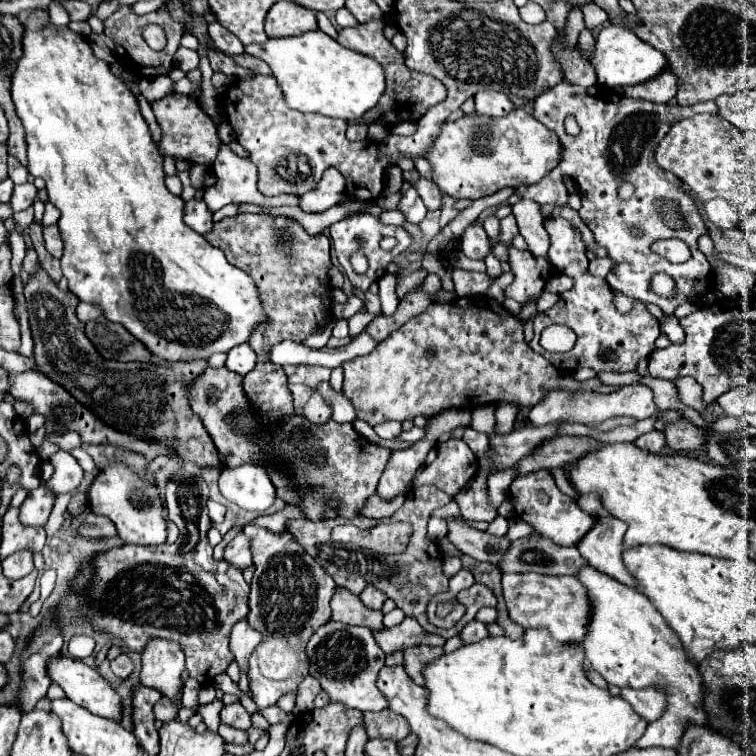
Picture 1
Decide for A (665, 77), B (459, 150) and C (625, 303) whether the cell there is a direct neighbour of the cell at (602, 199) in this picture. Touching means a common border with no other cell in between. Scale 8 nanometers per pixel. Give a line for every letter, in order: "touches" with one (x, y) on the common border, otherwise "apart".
A: touches (643, 99)
B: touches (547, 127)
C: touches (625, 294)

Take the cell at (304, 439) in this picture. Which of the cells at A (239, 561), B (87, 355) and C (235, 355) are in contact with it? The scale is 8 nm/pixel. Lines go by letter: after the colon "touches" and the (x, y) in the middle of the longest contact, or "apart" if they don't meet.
A: apart
B: touches (201, 418)
C: touches (233, 371)

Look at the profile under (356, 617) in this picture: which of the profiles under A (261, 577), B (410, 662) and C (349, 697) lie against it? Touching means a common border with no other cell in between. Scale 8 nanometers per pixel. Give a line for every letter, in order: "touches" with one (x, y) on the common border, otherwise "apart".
A: touches (329, 602)
B: apart
C: touches (351, 624)

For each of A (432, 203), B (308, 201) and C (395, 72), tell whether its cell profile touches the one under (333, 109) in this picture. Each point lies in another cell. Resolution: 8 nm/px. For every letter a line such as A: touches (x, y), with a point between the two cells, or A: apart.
A: apart
B: apart
C: touches (376, 62)

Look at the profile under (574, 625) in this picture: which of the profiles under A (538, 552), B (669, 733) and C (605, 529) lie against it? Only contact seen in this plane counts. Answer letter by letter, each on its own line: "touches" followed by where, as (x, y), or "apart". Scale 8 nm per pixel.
A: touches (537, 573)
B: touches (588, 604)
C: apart

